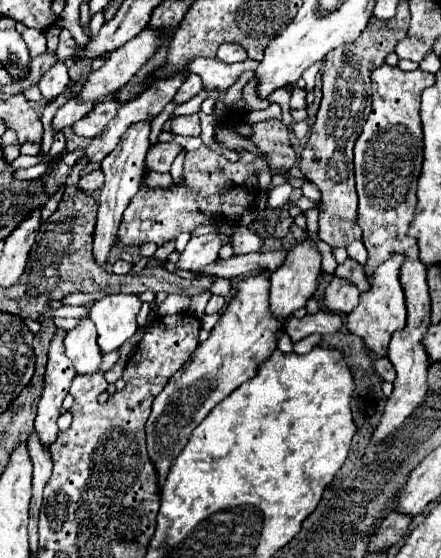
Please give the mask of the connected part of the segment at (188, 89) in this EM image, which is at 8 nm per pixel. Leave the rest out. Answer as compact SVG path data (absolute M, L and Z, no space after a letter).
M190 74L190 78L184 80L184 84L180 86L180 90L178 90L176 96L172 98L172 102L174 102L174 104L184 104L184 102L188 102L190 98L194 98L200 90L202 90L202 80L200 80L200 76Z

